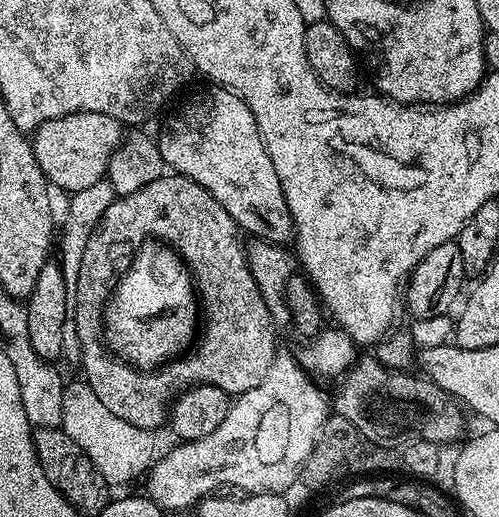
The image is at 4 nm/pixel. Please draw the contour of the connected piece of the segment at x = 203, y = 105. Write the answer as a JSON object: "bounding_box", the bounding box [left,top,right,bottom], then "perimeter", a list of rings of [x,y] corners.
{"bounding_box":[156,86,295,245],"perimeter":[[[217,86],[212,90],[183,105],[177,116],[166,122],[161,136],[156,137],[165,167],[176,175],[191,178],[191,182],[199,182],[231,214],[242,233],[272,244],[288,245],[295,236],[293,216],[287,198],[283,198],[283,186],[279,174],[275,174],[271,154],[267,154],[259,134],[255,114],[251,114],[241,96],[229,89]]]}

